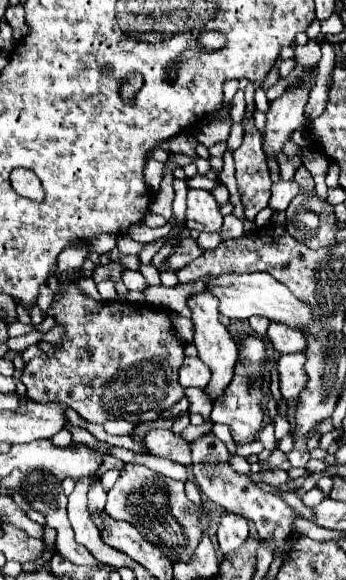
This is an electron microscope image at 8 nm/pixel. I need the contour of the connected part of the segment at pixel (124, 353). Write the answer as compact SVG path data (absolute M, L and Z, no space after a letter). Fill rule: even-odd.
M72 282L66 286L64 296L50 304L46 316L52 316L56 324L64 328L64 334L60 346L54 348L52 358L32 358L22 372L20 380L28 388L28 396L32 400L42 404L64 402L84 420L94 424L104 424L106 420L126 420L138 424L156 420L158 414L184 398L184 390L178 384L178 368L182 366L184 346L174 336L174 324L168 310L146 302L94 300Z

